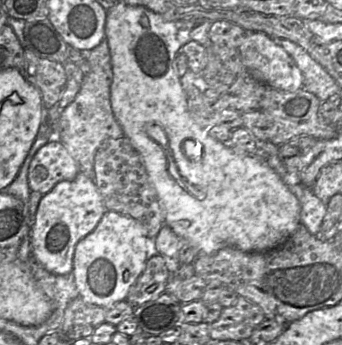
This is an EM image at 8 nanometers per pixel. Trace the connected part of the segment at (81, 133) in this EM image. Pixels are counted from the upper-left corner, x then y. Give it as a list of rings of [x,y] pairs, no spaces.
[[[107,39],[92,50],[80,51],[88,60],[90,71],[84,75],[81,88],[74,100],[65,107],[57,122],[57,139],[76,160],[80,171],[94,180],[95,156],[101,144],[107,139],[123,137],[123,130],[116,121],[111,108],[110,86],[113,80],[111,57]]]

